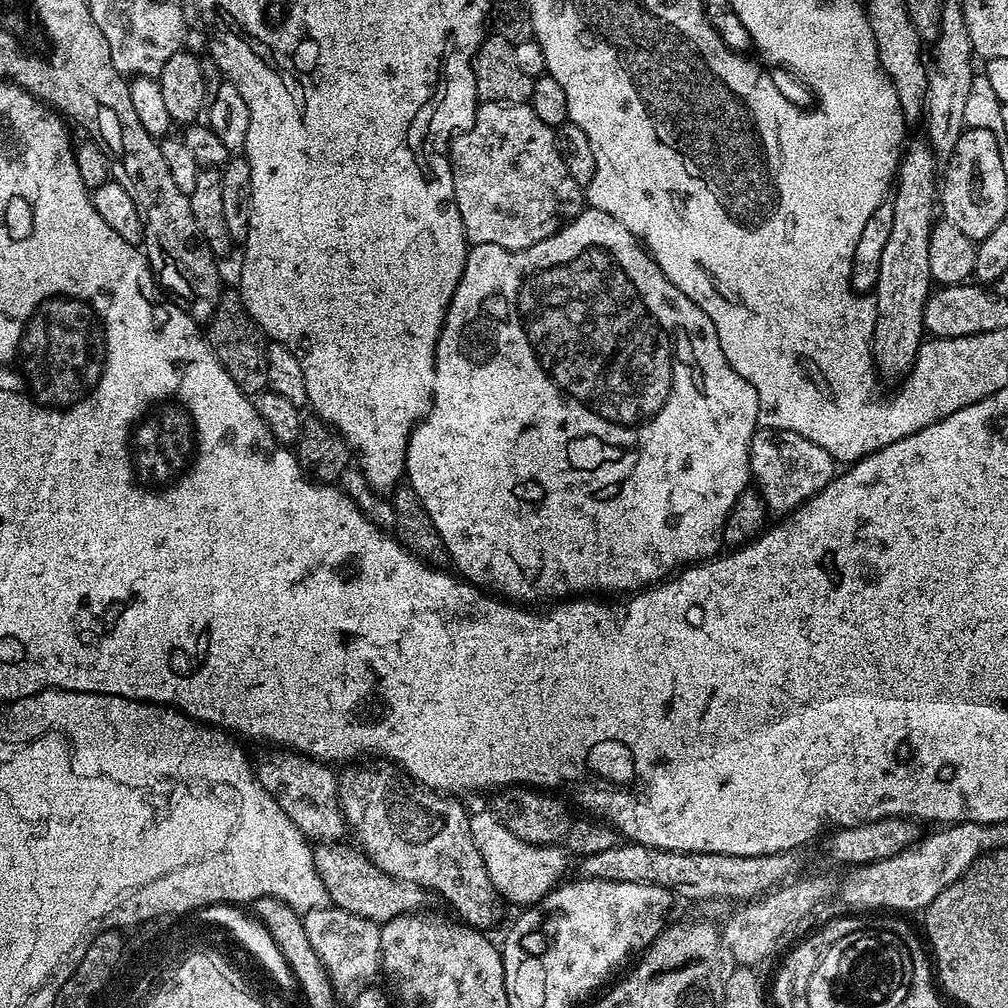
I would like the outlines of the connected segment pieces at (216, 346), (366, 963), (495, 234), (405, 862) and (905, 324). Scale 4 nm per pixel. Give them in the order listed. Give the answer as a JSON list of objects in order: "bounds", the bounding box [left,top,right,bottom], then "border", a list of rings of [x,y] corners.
[{"bounds":[206,291,268,394],"border":[[[221,291],[218,306],[214,310],[211,320],[206,324],[206,339],[212,352],[218,358],[218,362],[222,362],[226,374],[230,374],[230,378],[234,378],[234,382],[243,392],[255,394],[268,388],[266,337],[246,310],[244,299],[240,296],[239,291]]]},{"bounds":[302,906,381,990],"border":[[[335,906],[315,908],[303,913],[302,919],[306,938],[310,938],[310,944],[324,963],[324,968],[335,976],[341,990],[355,989],[368,982],[363,980],[381,971],[380,925],[376,921]]]},{"bounds":[450,103,586,252],"border":[[[481,103],[476,110],[474,126],[453,140],[450,155],[454,198],[458,214],[462,214],[464,234],[472,244],[493,244],[511,252],[526,250],[550,238],[586,207],[585,189],[570,178],[562,154],[558,154],[555,131],[534,114],[531,103]]]},{"bounds":[339,762,506,930],"border":[[[391,762],[369,764],[372,764],[369,768],[358,769],[345,784],[343,781],[339,789],[340,809],[344,812],[347,827],[356,831],[364,855],[394,879],[405,880],[413,886],[420,887],[421,884],[444,896],[445,902],[452,904],[453,910],[460,915],[457,917],[469,928],[489,930],[494,927],[504,916],[506,901],[492,885],[482,862],[482,854],[478,854],[478,846],[474,846],[474,838],[470,834],[470,812],[456,801],[459,799],[455,795],[436,792],[411,778],[405,778]]]},{"bounds":[870,139,938,378],"border":[[[927,139],[911,140],[907,141],[906,147],[901,151],[896,165],[894,195],[890,200],[894,206],[894,223],[890,229],[890,238],[886,242],[885,248],[882,249],[882,266],[874,289],[876,311],[870,325],[870,339],[876,370],[884,378],[886,376],[904,378],[910,372],[912,364],[919,353],[920,346],[926,340],[923,312],[930,295],[930,289],[934,284],[932,271],[930,270],[930,238],[934,227],[932,206],[933,208],[935,207],[938,196],[938,169],[935,154],[932,153]]]}]

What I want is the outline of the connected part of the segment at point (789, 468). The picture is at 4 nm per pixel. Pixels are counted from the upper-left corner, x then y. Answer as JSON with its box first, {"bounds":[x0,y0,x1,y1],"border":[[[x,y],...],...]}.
{"bounds":[748,427,838,514],"border":[[[757,427],[748,447],[748,471],[754,481],[755,491],[759,492],[764,500],[765,509],[769,513],[791,514],[832,481],[832,477],[837,475],[838,465],[829,452],[822,450],[822,446],[810,442],[810,438],[802,438],[802,434],[794,434],[794,430]]]}

